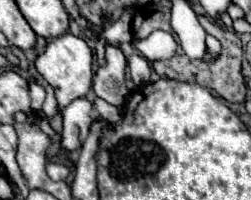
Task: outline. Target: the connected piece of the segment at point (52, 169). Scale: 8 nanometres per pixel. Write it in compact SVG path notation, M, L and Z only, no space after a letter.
M51 161L46 164L46 172L52 180L64 180L70 174L70 170L66 166Z

